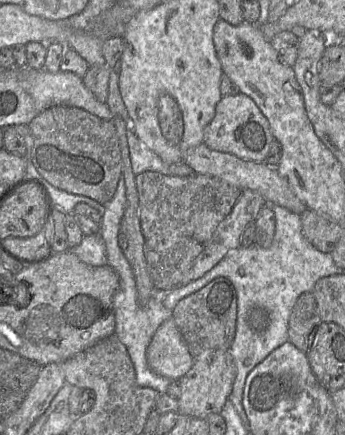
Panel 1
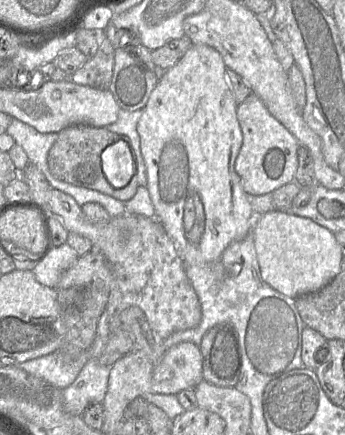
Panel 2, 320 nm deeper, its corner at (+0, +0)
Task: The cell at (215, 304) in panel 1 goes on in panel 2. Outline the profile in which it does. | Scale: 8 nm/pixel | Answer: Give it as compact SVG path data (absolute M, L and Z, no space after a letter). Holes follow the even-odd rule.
M229 322L209 328L199 349L203 358L203 380L220 387L236 387L241 372L238 334Z

